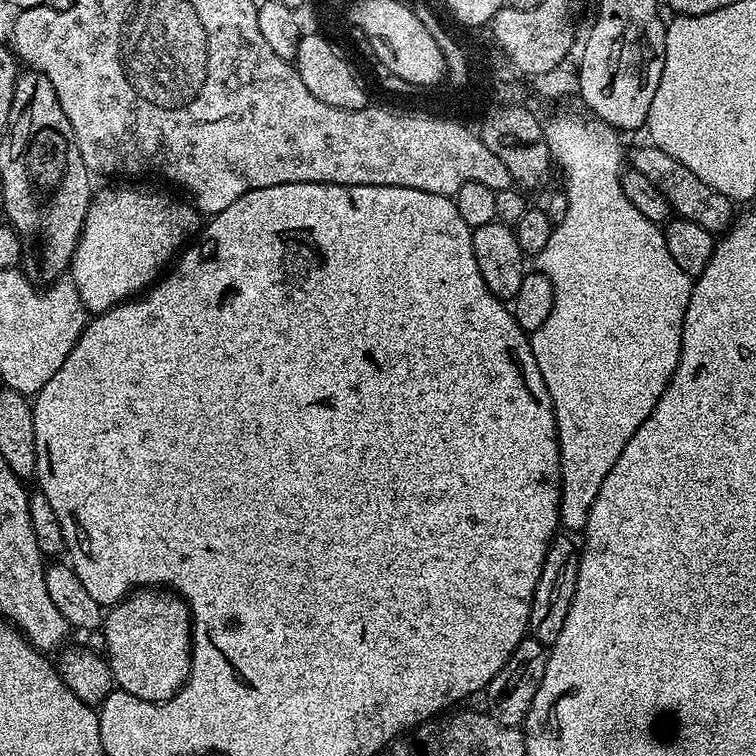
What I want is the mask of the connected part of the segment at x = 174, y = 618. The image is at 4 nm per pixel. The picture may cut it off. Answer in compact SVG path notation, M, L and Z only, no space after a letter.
M136 590L119 604L107 609L102 620L104 644L108 647L106 661L111 668L115 687L133 701L159 704L177 696L192 669L192 610L185 600L168 590Z

